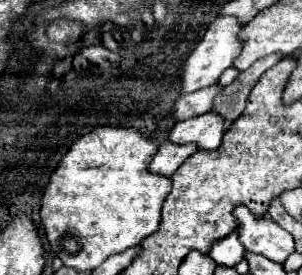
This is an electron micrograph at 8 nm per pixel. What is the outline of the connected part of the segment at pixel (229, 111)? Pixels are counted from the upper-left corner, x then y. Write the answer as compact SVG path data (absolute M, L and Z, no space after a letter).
M271 53L269 57L263 57L263 59L255 61L249 69L241 71L239 77L217 95L217 101L213 103L213 109L217 109L217 113L221 113L229 123L233 123L239 117L239 113L245 109L249 91L255 87L259 77L269 67L273 67L279 59L281 59L279 53Z

